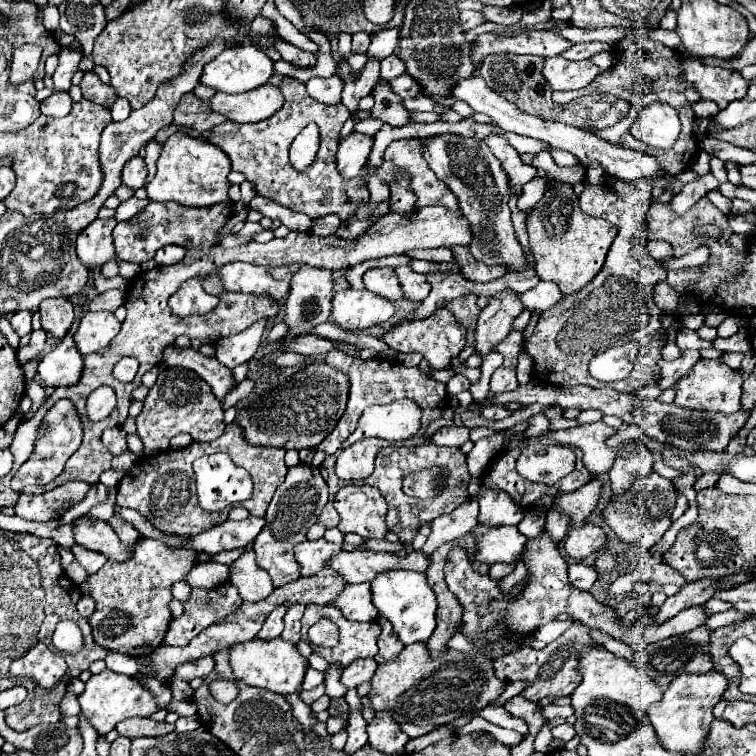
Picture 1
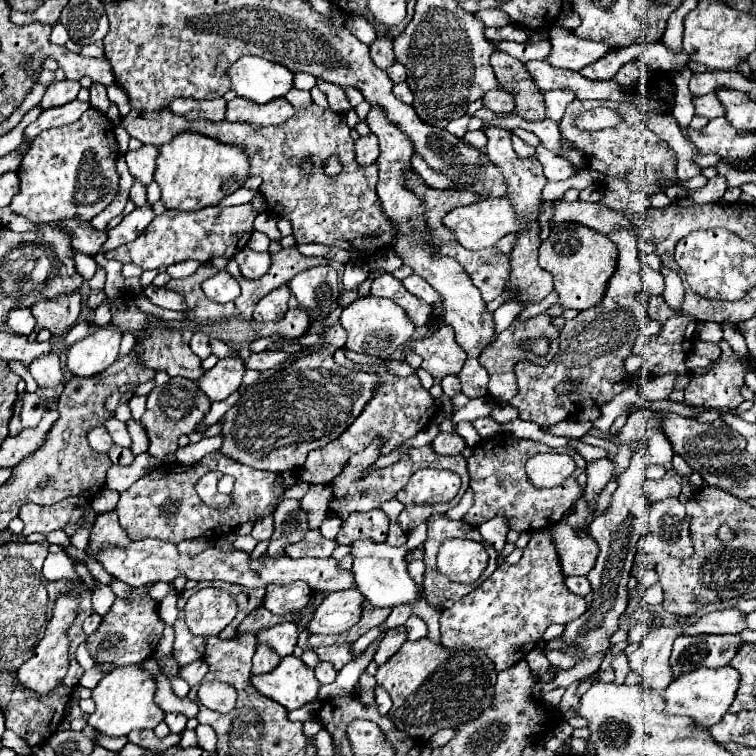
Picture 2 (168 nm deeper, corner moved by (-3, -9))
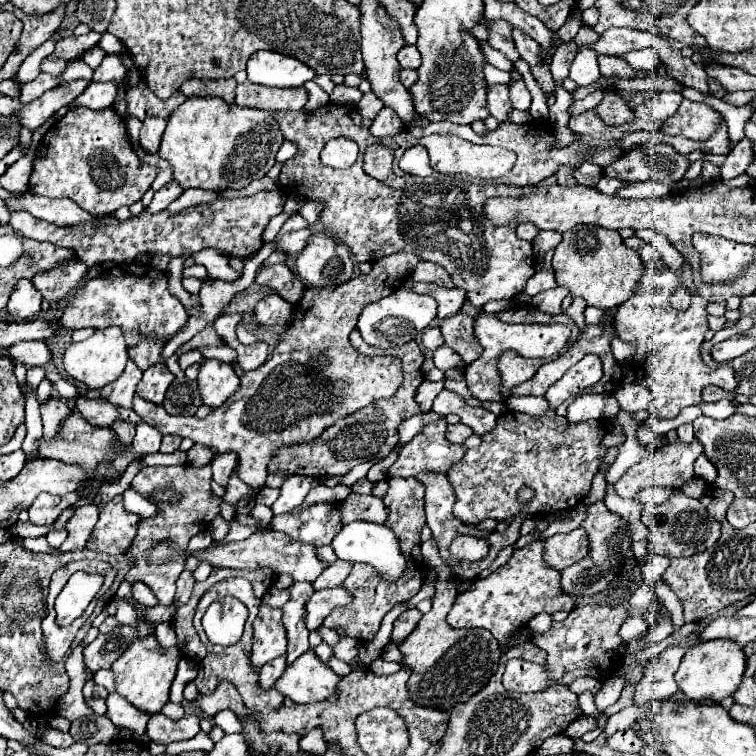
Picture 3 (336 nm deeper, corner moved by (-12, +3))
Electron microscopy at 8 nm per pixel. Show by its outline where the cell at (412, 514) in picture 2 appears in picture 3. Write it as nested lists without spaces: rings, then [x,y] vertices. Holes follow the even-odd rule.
[[[446,418],[430,422],[422,428],[420,434],[412,438],[410,444],[406,444],[400,452],[400,458],[390,468],[388,476],[416,476],[416,472],[436,472],[434,466],[438,466],[438,472],[448,472],[448,468],[462,460],[466,448],[458,444],[450,444],[444,438],[446,432]]]

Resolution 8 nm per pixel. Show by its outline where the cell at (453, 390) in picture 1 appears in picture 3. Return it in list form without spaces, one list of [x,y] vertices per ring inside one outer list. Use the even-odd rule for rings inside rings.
[[[440,346],[434,350],[434,364],[436,368],[440,370],[446,370],[446,368],[454,368],[456,364],[460,364],[460,356],[456,356],[456,352],[452,352],[452,348],[448,346]]]

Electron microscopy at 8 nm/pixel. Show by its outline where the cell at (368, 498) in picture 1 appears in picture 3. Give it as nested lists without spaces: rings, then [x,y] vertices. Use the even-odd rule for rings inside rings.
[[[348,494],[340,504],[342,512],[342,524],[348,524],[352,520],[366,520],[382,524],[388,516],[388,508],[384,508],[384,502],[376,496],[362,496],[362,494]]]

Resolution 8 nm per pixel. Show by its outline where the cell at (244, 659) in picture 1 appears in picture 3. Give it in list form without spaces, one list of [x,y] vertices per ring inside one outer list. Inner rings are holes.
[[[308,650],[284,670],[274,688],[296,704],[314,704],[322,700],[336,702],[338,682],[340,676],[334,674],[328,664],[320,662],[312,650]]]

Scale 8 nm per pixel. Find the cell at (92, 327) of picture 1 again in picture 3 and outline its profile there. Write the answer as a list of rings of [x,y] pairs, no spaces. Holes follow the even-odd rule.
[[[104,328],[96,330],[90,338],[72,344],[64,354],[64,368],[66,372],[76,380],[86,384],[90,390],[104,388],[106,384],[114,382],[126,368],[128,362],[128,346],[124,342],[124,336],[120,328]]]

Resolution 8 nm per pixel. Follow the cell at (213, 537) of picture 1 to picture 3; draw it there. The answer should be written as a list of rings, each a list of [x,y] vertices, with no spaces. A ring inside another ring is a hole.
[[[290,476],[284,480],[282,484],[282,494],[280,498],[272,504],[272,510],[274,514],[286,514],[294,508],[298,508],[306,494],[312,490],[312,486],[320,484],[320,478],[310,478],[310,476]]]

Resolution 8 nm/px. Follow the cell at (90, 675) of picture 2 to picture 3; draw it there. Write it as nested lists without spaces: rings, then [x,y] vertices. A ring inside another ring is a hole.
[[[100,670],[100,672],[96,672],[94,682],[96,682],[96,684],[100,684],[100,686],[104,686],[104,688],[108,690],[108,694],[112,694],[112,692],[114,692],[114,688],[116,688],[112,670]]]

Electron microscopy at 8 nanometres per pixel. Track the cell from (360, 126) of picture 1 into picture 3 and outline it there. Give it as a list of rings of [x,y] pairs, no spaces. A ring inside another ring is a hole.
[[[364,94],[362,100],[358,102],[358,112],[362,118],[372,120],[380,112],[380,108],[384,108],[384,102],[376,94]]]

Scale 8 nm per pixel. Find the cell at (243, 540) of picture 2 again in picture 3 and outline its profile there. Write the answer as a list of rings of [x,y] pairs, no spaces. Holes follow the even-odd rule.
[[[218,516],[212,521],[210,528],[213,540],[219,541],[224,539],[228,534],[230,523],[224,520],[222,516]]]

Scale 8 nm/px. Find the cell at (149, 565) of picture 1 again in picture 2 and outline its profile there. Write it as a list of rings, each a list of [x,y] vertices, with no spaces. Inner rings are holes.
[[[153,584],[133,588],[127,598],[115,598],[111,610],[103,616],[101,626],[87,638],[87,650],[97,662],[113,662],[115,666],[141,664],[151,658],[161,636],[165,622],[159,616],[159,604],[149,596]]]

